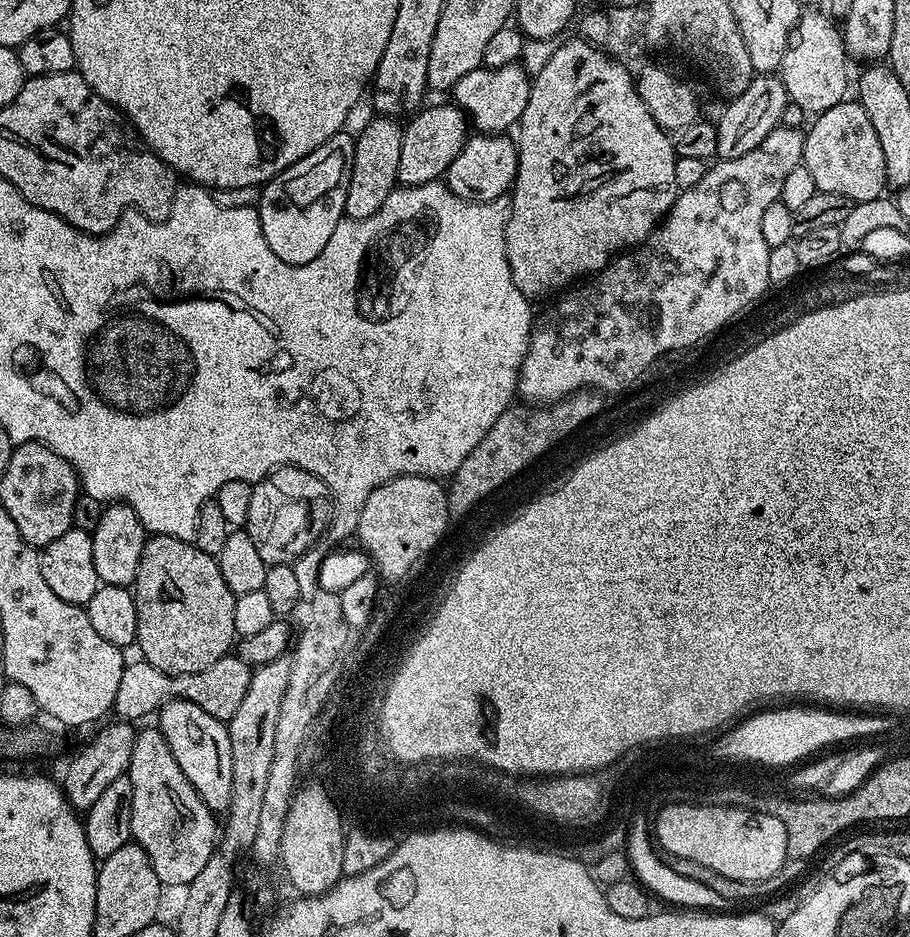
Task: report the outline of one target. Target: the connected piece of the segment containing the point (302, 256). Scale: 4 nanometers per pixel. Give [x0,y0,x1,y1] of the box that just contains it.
[258,130,356,264]

